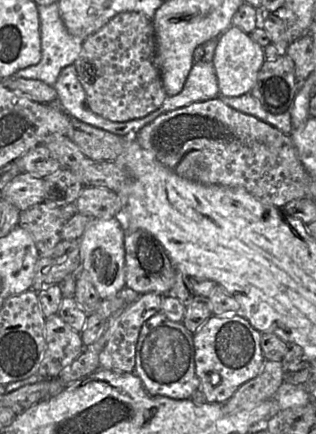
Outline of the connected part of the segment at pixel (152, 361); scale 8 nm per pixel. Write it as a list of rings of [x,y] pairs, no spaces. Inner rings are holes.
[[[162,312],[153,315],[143,323],[140,330],[134,373],[150,395],[191,399],[192,394],[200,388],[200,379],[196,375],[194,334],[190,333],[182,322],[174,322]]]

